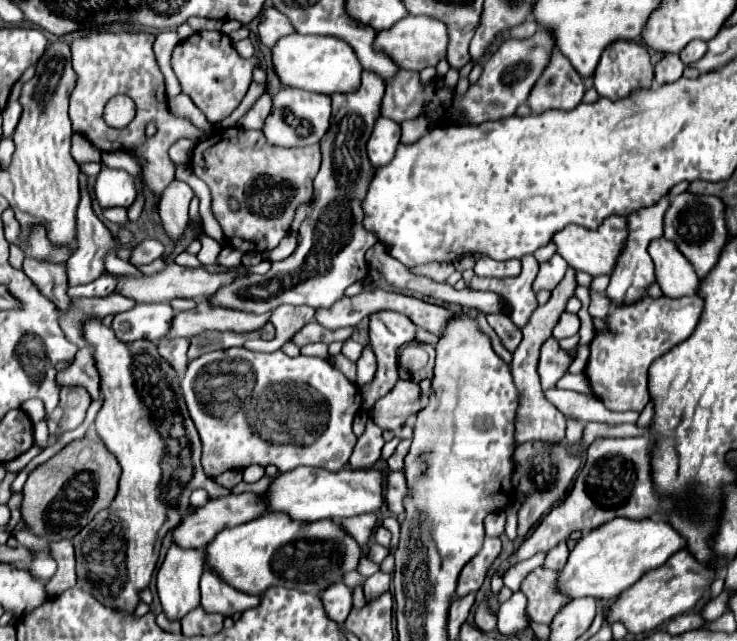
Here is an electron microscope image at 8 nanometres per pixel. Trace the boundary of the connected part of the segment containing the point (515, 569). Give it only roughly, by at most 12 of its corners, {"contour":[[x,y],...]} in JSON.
{"contour":[[546,552],[512,566],[504,576],[504,586],[520,590],[522,580],[542,566]]}

